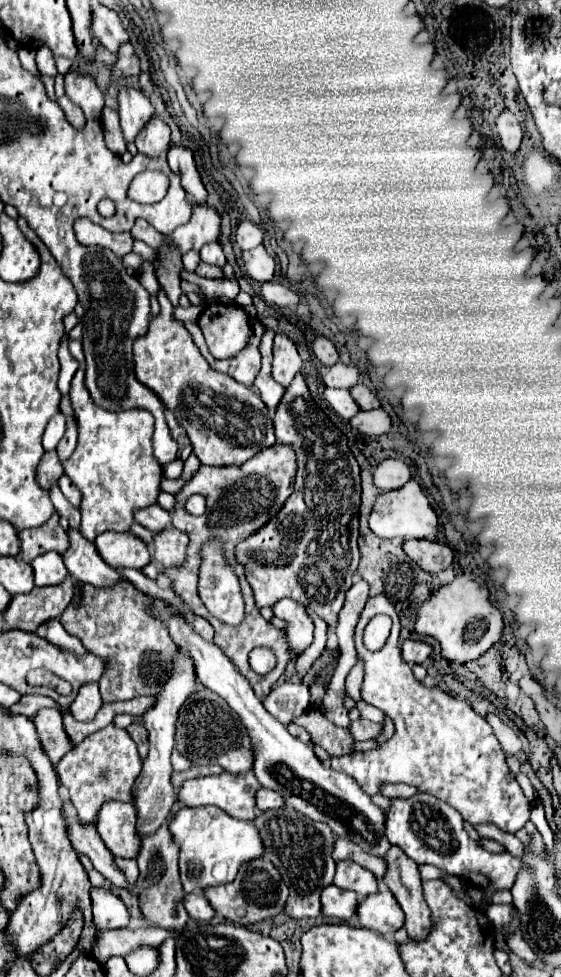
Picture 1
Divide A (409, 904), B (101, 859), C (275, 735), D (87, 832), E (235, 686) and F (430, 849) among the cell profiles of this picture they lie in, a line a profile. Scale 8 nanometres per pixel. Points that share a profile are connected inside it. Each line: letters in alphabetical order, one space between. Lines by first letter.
A
B D
C E
F

